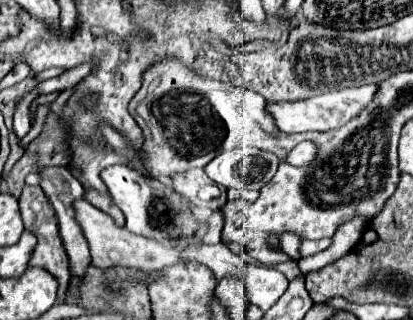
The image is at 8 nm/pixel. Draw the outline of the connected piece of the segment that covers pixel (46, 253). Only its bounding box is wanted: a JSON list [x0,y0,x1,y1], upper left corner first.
[19,186,71,304]

